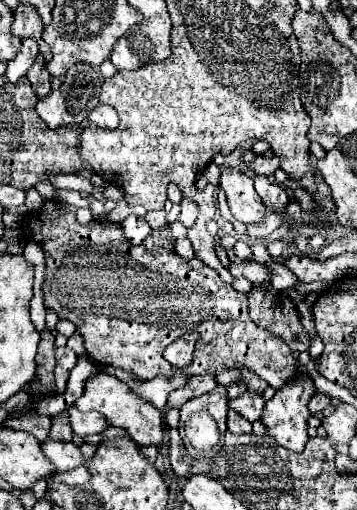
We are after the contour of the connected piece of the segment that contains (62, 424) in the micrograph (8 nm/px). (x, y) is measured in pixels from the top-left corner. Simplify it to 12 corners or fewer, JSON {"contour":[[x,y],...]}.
{"contour":[[64,413],[52,415],[50,437],[72,441],[72,427]]}

